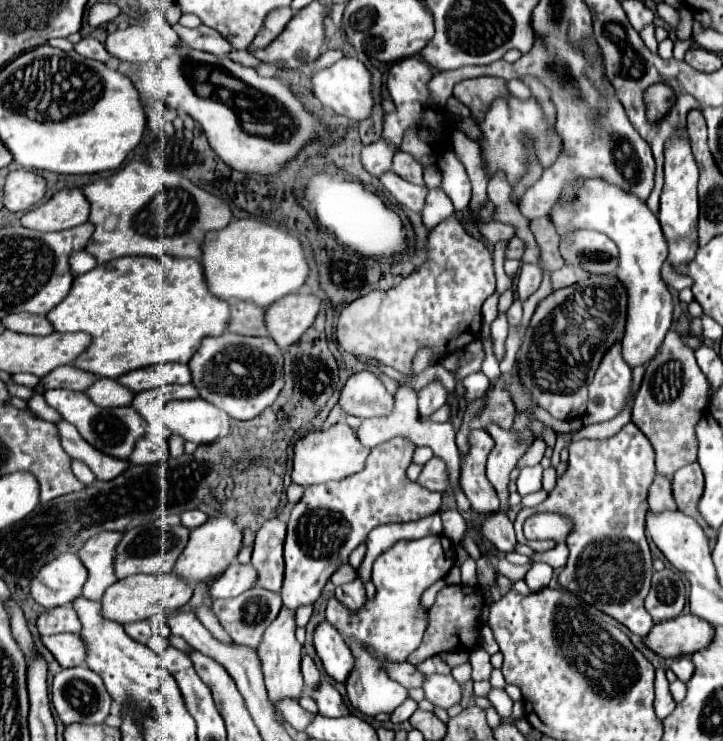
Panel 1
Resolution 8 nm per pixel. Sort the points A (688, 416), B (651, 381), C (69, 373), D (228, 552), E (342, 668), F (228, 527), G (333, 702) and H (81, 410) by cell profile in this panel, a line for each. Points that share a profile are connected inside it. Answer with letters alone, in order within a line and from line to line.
A B
C
D F
E
G
H

